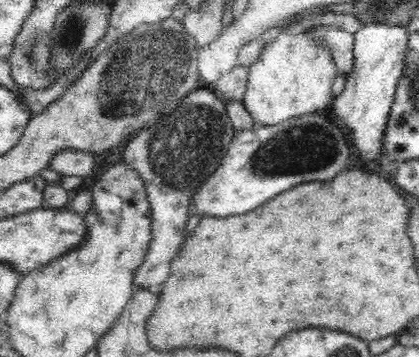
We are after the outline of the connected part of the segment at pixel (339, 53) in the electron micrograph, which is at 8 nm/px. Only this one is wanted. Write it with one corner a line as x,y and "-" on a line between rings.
316,26
307,33
313,35
315,43
327,45
331,49
333,60
341,76
348,77
353,72
353,60
355,60
355,55
353,55
354,34
337,28
337,26

